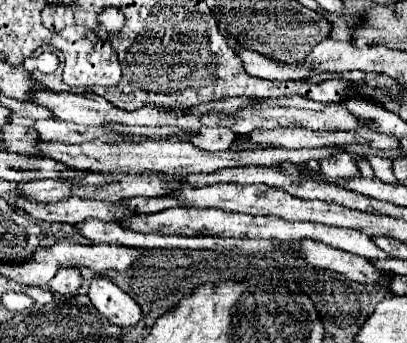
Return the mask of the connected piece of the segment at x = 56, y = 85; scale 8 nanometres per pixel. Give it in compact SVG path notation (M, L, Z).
M55 51L55 53L59 58L60 68L58 68L56 72L52 72L52 74L43 74L37 69L34 69L31 72L32 76L36 80L42 80L42 84L46 84L48 88L52 88L52 90L56 90L56 92L70 92L70 86L64 84L64 80L62 80L62 72L64 68L63 54L60 51Z

